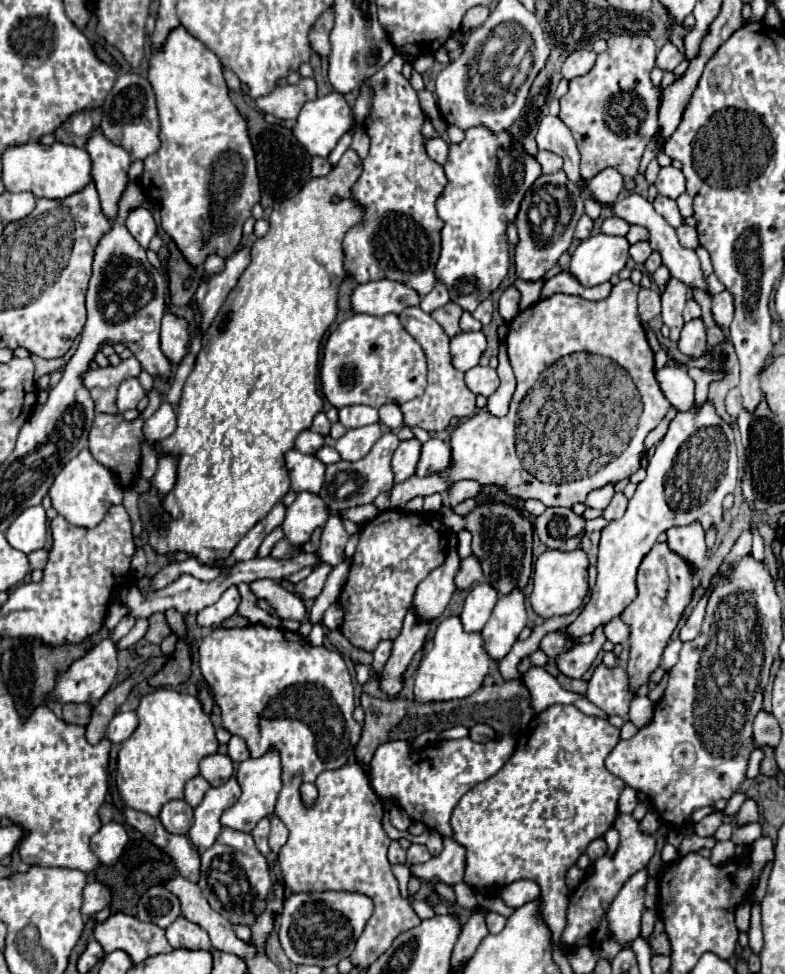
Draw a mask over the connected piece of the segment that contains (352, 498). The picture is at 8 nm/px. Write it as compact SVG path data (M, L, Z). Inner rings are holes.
M386 432L382 434L382 438L372 446L372 450L358 462L336 462L326 466L326 480L324 486L320 488L318 496L326 502L328 508L334 510L348 510L352 506L360 506L360 504L370 504L376 500L378 494L382 492L390 492L394 486L394 476L392 476L392 468L390 468L390 460L392 460L392 452L398 448L400 440L396 438L396 434Z

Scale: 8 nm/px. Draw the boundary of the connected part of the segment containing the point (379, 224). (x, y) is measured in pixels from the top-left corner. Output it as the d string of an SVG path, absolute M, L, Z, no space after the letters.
M396 52L392 60L380 68L370 78L370 112L364 118L364 130L370 136L370 152L368 158L362 162L362 174L352 186L352 200L364 208L364 218L352 226L344 236L344 268L350 278L358 284L372 282L372 280L396 280L406 284L408 288L416 290L418 296L426 296L432 286L436 284L434 266L436 256L440 256L440 218L436 216L436 196L444 190L448 182L440 164L436 164L424 152L424 136L420 132L424 122L424 112L420 108L416 90L410 82L402 76L402 64L406 56Z

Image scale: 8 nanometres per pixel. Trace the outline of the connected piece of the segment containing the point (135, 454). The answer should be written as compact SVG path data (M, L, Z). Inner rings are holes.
M112 414L94 418L94 424L92 424L92 430L88 436L90 452L100 464L104 464L108 470L112 470L116 474L116 478L126 478L126 480L118 480L120 484L130 484L130 480L134 480L138 474L140 442L144 440L142 424L144 424L142 416L132 422L126 422L122 416L112 416Z

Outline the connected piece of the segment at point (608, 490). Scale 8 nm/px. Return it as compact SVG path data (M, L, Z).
M604 486L602 490L590 492L590 494L588 494L588 498L586 498L586 502L584 502L584 506L586 506L586 508L604 510L604 508L610 504L612 496L614 496L614 488L612 488L612 486Z

